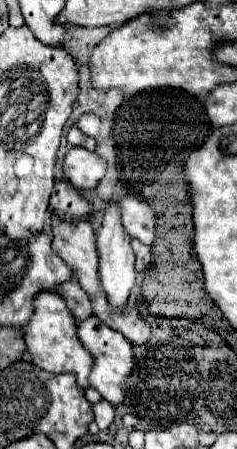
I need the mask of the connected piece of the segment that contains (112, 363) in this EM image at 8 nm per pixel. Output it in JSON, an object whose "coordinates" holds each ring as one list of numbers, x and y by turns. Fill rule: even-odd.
{"coordinates":[[90,316,88,320,78,324,78,336,82,344,94,354,94,368,90,372,90,386,96,388,104,400,108,400,112,406,124,404,126,390,128,390,128,378,136,370,136,356,134,356,134,344,122,336,120,332,108,328,102,320,96,316]]}

